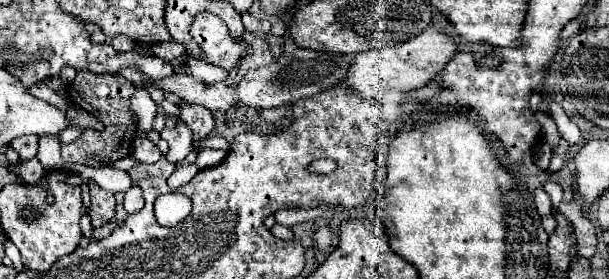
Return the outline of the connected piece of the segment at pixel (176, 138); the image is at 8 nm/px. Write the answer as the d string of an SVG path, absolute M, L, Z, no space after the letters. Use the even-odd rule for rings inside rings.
M176 123L170 131L160 131L160 137L168 143L168 153L164 155L170 163L178 163L192 151L192 131L184 123Z

